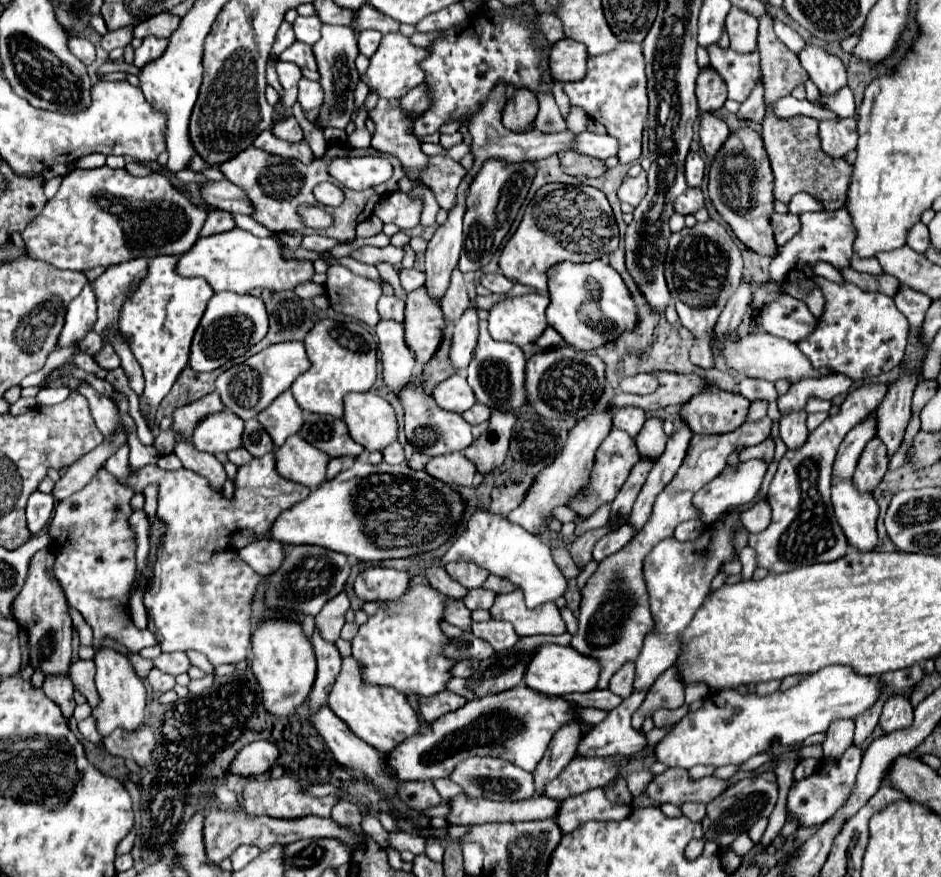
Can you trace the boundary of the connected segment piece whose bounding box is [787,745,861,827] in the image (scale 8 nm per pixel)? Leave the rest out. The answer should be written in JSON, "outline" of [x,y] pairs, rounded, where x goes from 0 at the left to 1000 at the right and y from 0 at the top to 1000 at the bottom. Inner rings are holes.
{"outline":[[[904,849],[896,863],[892,863],[889,868],[881,870],[877,877],[870,877],[868,881],[864,881],[862,886],[845,893],[838,902],[838,911],[836,911],[836,927],[843,927],[851,943],[862,943],[868,938],[877,938],[881,936],[881,932],[885,932],[885,927],[889,927],[889,922],[894,922],[894,918],[898,918],[898,913],[902,913],[902,904],[906,904],[906,895],[911,893],[911,879],[915,875],[915,854],[911,849]]]}

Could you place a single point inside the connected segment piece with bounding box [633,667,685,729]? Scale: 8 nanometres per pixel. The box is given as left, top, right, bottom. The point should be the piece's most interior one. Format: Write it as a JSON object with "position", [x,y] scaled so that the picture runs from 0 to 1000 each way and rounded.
{"position":[708,790]}

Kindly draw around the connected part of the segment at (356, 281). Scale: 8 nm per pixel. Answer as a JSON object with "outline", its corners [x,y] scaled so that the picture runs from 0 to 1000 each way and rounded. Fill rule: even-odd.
{"outline":[[[352,302],[348,309],[345,332],[356,355],[371,359],[392,373],[399,373],[403,368],[401,345],[407,334],[403,323],[375,314],[365,302]]]}

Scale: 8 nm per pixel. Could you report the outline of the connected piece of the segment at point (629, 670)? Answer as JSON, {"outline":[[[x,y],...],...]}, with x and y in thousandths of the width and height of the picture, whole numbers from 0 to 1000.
{"outline":[[[666,756],[649,772],[647,788],[664,797],[664,795],[668,795],[673,790],[673,777],[675,777],[675,758]]]}

